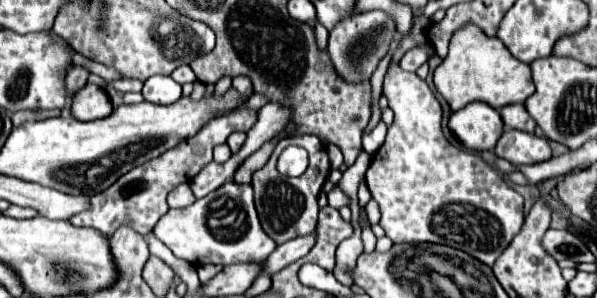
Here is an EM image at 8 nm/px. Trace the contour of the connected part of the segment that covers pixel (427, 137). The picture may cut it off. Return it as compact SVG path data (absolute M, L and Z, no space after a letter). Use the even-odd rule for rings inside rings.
M391 63L383 81L383 95L389 99L395 121L387 131L385 143L373 155L365 181L371 197L379 203L379 223L387 237L391 237L393 243L443 243L463 249L471 257L477 257L481 263L491 267L523 225L523 197L503 181L503 175L497 169L487 165L473 152L445 139L441 129L441 105L429 85L417 73L403 71L399 63Z

